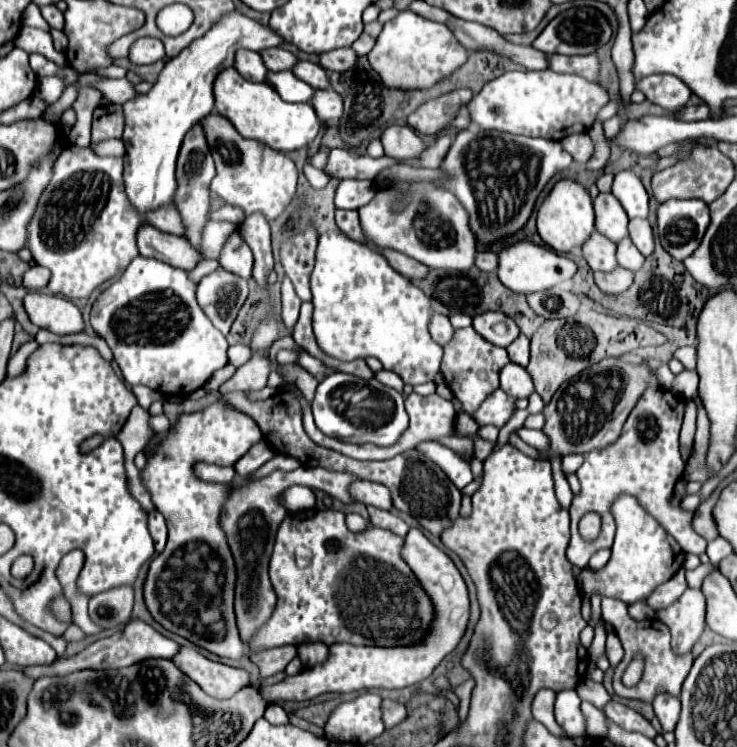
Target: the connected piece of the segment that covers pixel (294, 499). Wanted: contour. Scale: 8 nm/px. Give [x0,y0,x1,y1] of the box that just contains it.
[285,488,315,512]

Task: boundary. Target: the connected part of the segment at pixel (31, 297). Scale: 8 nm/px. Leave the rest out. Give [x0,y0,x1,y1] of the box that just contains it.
[25,292,85,336]

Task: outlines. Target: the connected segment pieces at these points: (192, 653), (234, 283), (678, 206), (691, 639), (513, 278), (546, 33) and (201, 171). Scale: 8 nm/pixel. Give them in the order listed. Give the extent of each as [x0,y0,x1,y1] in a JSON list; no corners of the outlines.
[[173,646,249,698],[197,268,247,334],[657,200,709,260],[657,588,705,652],[499,242,577,294],[533,6,613,56],[177,124,215,252]]

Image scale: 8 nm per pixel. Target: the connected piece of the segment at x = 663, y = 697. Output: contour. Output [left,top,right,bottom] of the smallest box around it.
[653,694,681,730]

